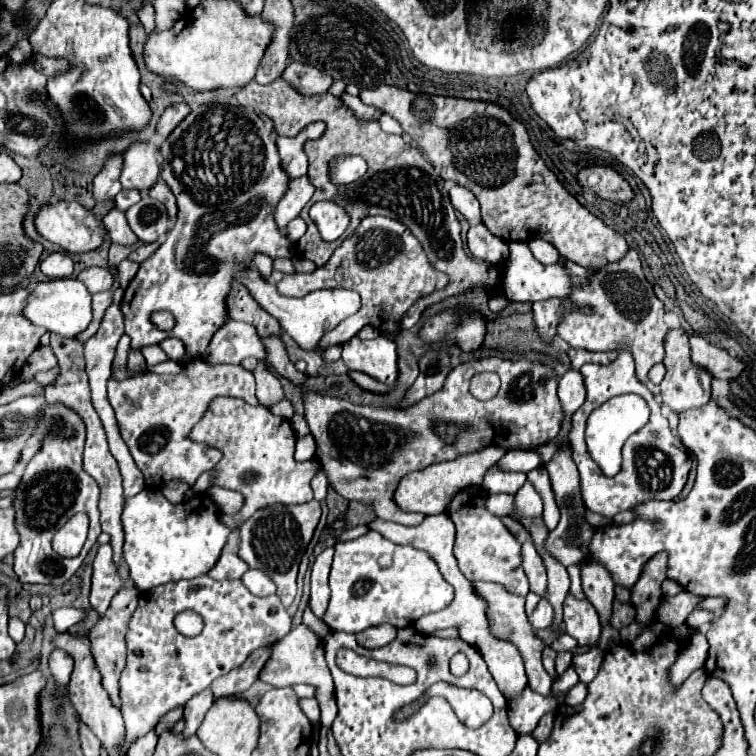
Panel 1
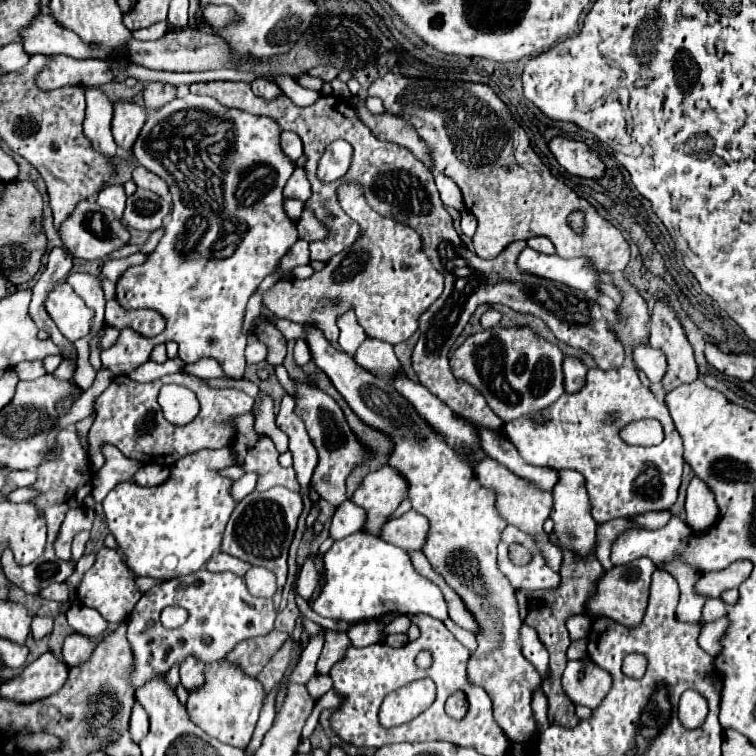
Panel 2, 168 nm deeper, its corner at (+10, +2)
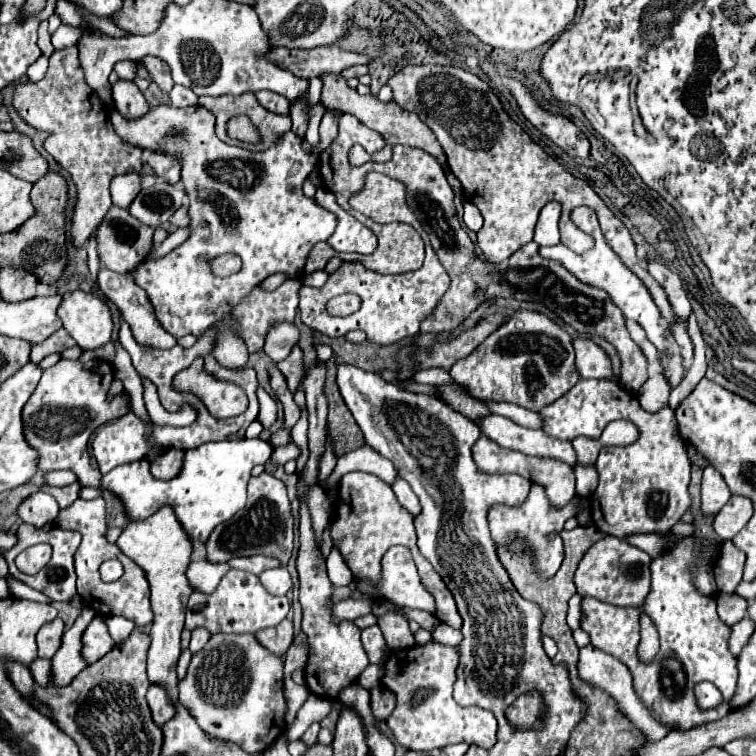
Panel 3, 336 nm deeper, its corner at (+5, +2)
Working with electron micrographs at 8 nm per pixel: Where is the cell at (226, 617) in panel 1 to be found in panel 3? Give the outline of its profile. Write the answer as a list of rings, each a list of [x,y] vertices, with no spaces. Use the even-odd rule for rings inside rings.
[[[231,569],[217,589],[209,595],[193,591],[187,607],[187,627],[207,627],[211,633],[255,633],[259,629],[275,627],[289,615],[291,603],[287,597],[277,597],[265,591],[259,583],[259,577],[247,571]]]

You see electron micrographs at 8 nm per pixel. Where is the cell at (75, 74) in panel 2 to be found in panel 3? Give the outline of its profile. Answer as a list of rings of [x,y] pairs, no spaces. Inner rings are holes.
[[[121,61],[115,65],[115,71],[121,79],[135,79],[137,67],[139,67],[139,61]]]

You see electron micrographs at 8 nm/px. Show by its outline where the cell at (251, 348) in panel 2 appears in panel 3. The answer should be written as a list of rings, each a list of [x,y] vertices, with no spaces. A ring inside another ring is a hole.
[[[281,321],[281,323],[273,323],[271,329],[267,331],[267,337],[265,337],[265,345],[263,345],[263,351],[275,361],[283,361],[285,357],[289,357],[291,349],[297,345],[299,341],[299,329],[295,323],[287,323],[287,321]]]

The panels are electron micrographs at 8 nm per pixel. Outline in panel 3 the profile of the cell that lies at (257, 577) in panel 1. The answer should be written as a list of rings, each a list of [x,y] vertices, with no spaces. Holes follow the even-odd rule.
[[[277,567],[277,569],[267,569],[259,575],[261,583],[265,585],[265,589],[273,595],[285,595],[291,589],[291,575],[285,567]]]

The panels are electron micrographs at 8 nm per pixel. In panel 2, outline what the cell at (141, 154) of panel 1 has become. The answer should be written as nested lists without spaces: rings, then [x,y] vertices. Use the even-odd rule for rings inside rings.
[[[116,103],[114,119],[112,119],[112,135],[118,147],[122,147],[128,155],[134,147],[134,139],[138,139],[142,125],[146,123],[144,107],[136,103]]]

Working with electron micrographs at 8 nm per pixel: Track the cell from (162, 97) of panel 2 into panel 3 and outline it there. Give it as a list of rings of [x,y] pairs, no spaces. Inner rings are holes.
[[[143,57],[141,59],[141,63],[143,63],[143,67],[151,73],[151,77],[153,77],[153,81],[161,87],[161,91],[165,91],[165,93],[169,93],[171,89],[173,89],[173,79],[171,79],[171,71],[169,71],[169,65],[163,61],[163,59],[159,59],[159,57]]]

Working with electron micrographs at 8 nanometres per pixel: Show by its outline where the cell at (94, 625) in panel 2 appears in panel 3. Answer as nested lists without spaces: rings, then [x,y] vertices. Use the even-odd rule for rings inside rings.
[[[105,617],[105,621],[107,621],[109,633],[115,639],[115,643],[125,641],[131,635],[131,631],[135,629],[135,623],[131,623],[129,619],[123,619],[123,617]]]

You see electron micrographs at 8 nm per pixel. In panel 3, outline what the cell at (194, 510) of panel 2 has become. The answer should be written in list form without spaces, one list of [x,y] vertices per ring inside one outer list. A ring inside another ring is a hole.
[[[239,439],[239,441],[217,441],[203,443],[185,453],[183,471],[171,479],[155,479],[149,471],[149,461],[141,459],[137,463],[119,465],[107,475],[103,475],[103,489],[111,489],[125,505],[129,521],[139,521],[153,515],[163,503],[171,503],[181,525],[193,539],[207,541],[211,531],[241,511],[247,503],[247,481],[251,469],[265,463],[273,449],[263,439]]]

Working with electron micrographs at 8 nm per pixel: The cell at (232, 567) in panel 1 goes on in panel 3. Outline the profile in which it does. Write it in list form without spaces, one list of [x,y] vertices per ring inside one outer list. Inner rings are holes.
[[[265,555],[237,557],[237,559],[231,559],[229,565],[233,569],[243,569],[243,571],[249,571],[249,573],[255,573],[255,575],[261,575],[265,569],[271,569],[271,567],[281,567],[279,559],[271,559],[271,557],[265,557]]]

